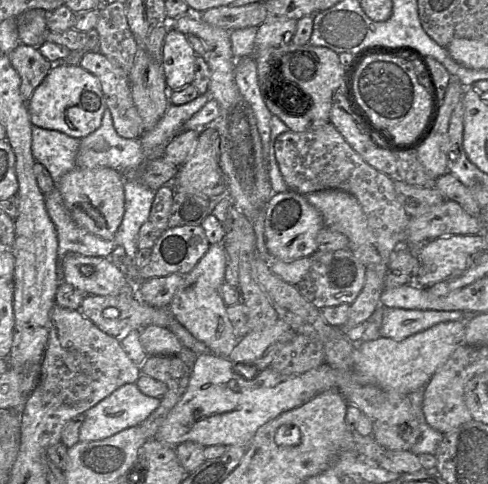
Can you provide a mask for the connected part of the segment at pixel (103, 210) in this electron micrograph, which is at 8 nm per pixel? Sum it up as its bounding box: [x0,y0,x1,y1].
[59,167,125,239]

